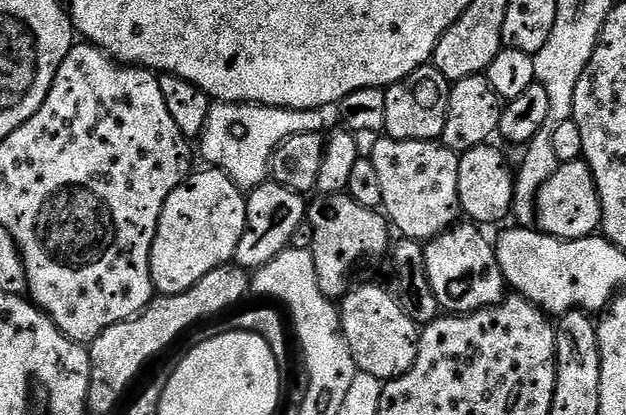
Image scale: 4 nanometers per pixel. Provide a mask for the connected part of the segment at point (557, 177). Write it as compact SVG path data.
M584 160L561 163L544 184L544 188L538 190L537 229L554 238L575 242L577 238L591 237L601 224L600 196L588 164Z

